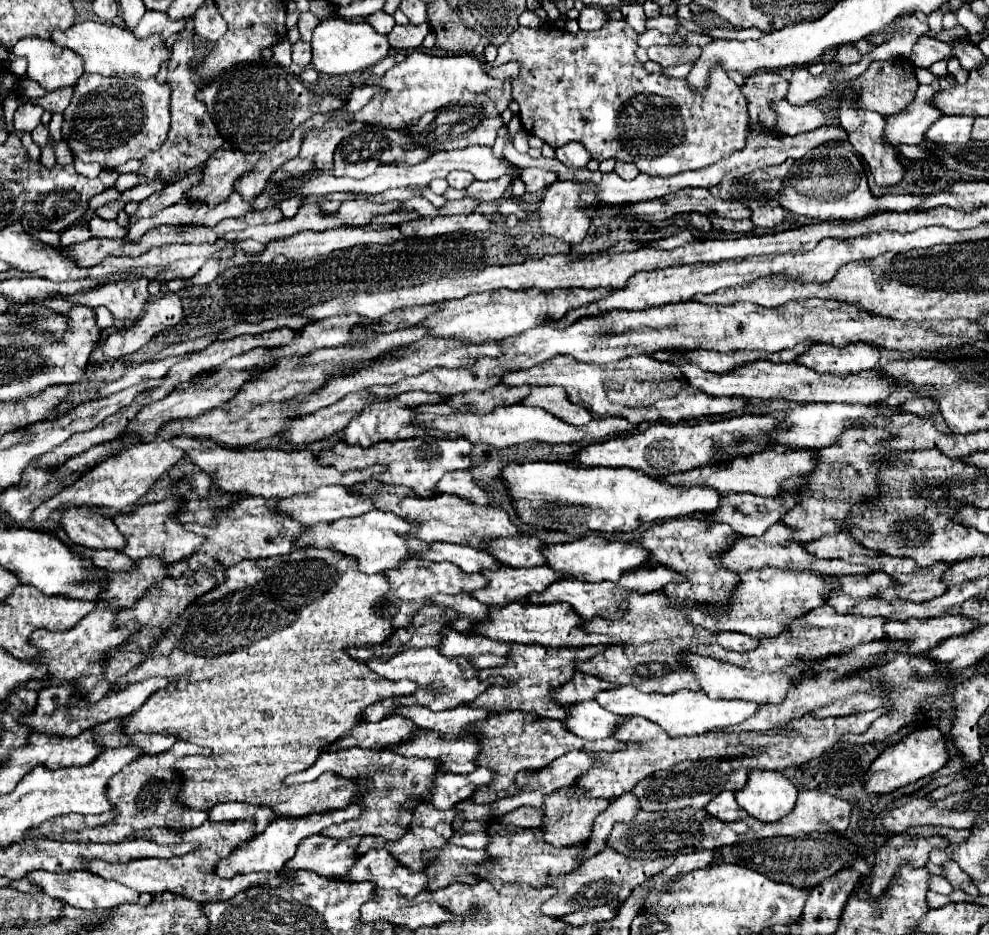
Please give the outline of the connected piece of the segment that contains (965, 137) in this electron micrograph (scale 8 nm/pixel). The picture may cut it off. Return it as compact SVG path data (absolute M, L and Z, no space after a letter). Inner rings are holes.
M941 116L925 134L925 142L933 146L951 146L967 144L971 134L973 118L969 116Z

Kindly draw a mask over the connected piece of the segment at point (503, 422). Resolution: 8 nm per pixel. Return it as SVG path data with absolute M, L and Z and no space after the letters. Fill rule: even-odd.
M511 404L511 406L497 406L491 414L467 414L467 440L477 444L489 444L495 448L507 448L515 444L525 444L525 442L547 442L547 444L571 444L571 442L595 442L595 440L605 440L607 436L619 436L625 432L631 432L635 424L627 422L625 418L611 416L603 420L591 420L585 426L571 426L555 416L551 416L545 410L523 406L523 404Z

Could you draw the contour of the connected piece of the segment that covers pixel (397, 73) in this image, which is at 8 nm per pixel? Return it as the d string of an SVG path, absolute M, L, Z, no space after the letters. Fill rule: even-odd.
M411 52L401 64L395 64L383 78L369 78L367 84L383 86L387 92L383 96L375 94L369 100L369 104L363 106L359 112L351 114L351 118L357 122L367 122L367 124L395 128L395 130L417 124L425 112L433 112L433 110L441 110L443 106L457 104L465 90L473 94L483 94L489 88L503 86L501 80L495 80L487 74L483 62L475 56L469 54L429 56L423 52Z

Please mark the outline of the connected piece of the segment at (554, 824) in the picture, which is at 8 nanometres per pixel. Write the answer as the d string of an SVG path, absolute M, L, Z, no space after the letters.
M571 786L571 788L563 788L557 790L555 794L549 794L543 802L543 812L545 812L545 824L543 824L543 832L545 832L545 840L553 846L573 846L579 842L587 842L591 838L591 828L593 828L593 820L597 818L597 814L601 814L603 810L607 810L607 806L611 804L611 800L607 798L587 798L585 790L579 786Z

